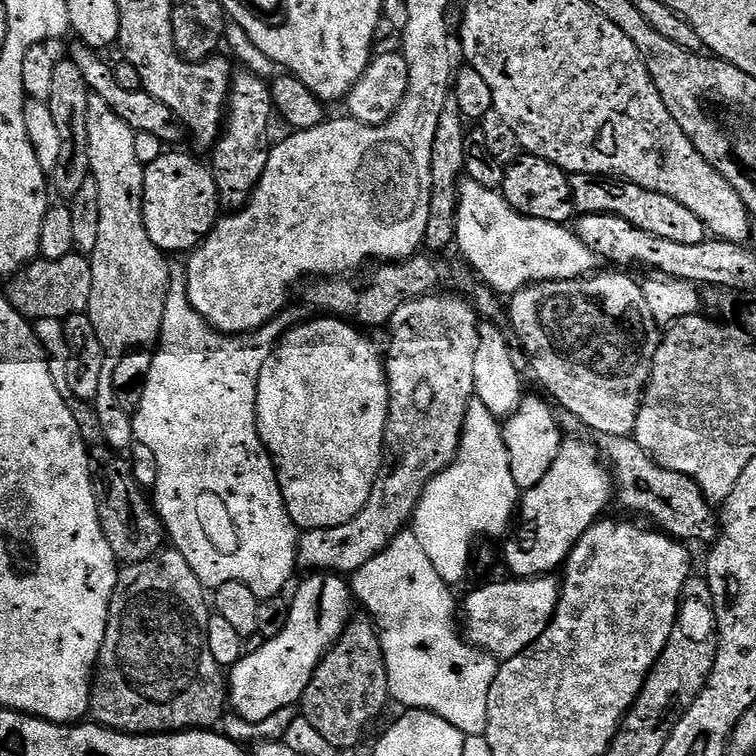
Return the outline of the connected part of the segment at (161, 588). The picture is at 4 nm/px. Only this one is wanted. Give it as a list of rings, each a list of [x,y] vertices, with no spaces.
[[[173,546],[165,547],[141,564],[124,564],[120,568],[116,597],[108,611],[106,638],[94,669],[90,716],[95,723],[130,736],[157,736],[163,732],[212,730],[223,721],[226,676],[214,662],[214,654],[210,654],[210,608],[203,604],[204,595],[205,587]]]

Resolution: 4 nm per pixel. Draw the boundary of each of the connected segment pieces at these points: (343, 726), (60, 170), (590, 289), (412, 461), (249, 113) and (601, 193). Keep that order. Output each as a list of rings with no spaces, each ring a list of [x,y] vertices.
[[[353,619],[335,644],[324,653],[298,705],[299,711],[309,720],[310,725],[339,750],[358,747],[364,731],[383,714],[384,707],[390,704],[380,634],[371,619],[363,619]]]
[[[71,58],[57,59],[53,63],[52,89],[48,96],[50,112],[58,125],[58,135],[62,138],[64,154],[58,158],[58,166],[50,173],[50,188],[64,198],[70,198],[82,190],[82,182],[90,178],[88,167],[88,139],[86,138],[86,118],[88,117],[88,84],[82,78],[82,70]]]
[[[597,271],[595,274],[579,276],[573,280],[543,280],[540,284],[528,284],[520,292],[511,293],[512,300],[512,328],[520,339],[519,347],[528,358],[530,372],[536,375],[536,380],[569,412],[577,416],[588,428],[593,428],[600,436],[632,436],[636,430],[636,419],[640,413],[640,405],[644,399],[644,389],[648,386],[648,379],[652,376],[652,359],[658,350],[662,339],[662,328],[653,312],[653,303],[647,300],[641,281],[631,280],[623,276],[623,271]]]
[[[429,294],[427,296],[417,296],[409,298],[405,304],[398,306],[398,310],[392,315],[390,321],[390,329],[392,333],[388,336],[388,353],[383,353],[384,373],[388,376],[388,421],[384,430],[384,459],[380,462],[380,472],[376,475],[374,482],[374,490],[370,490],[370,498],[366,502],[366,506],[362,510],[358,510],[358,514],[354,514],[354,518],[350,518],[350,522],[346,522],[342,526],[334,526],[333,528],[310,528],[299,533],[297,541],[296,563],[302,569],[309,568],[307,571],[312,574],[351,574],[359,570],[362,566],[366,566],[366,562],[370,562],[370,558],[374,558],[388,543],[395,540],[396,536],[405,531],[409,527],[412,515],[416,512],[419,499],[422,498],[423,491],[426,490],[427,484],[435,478],[440,472],[451,467],[452,460],[456,456],[459,449],[460,435],[463,432],[463,420],[466,418],[467,408],[476,395],[476,387],[474,386],[474,354],[478,350],[478,338],[480,337],[481,317],[478,315],[475,307],[463,295],[460,294],[444,294],[448,296],[440,296],[441,294]]]
[[[237,71],[228,97],[226,127],[221,131],[219,140],[210,152],[210,171],[220,195],[221,205],[228,207],[229,204],[229,209],[232,210],[243,208],[251,198],[252,191],[258,186],[268,161],[268,127],[272,124],[272,116],[274,120],[269,81],[264,81],[252,72]]]
[[[575,174],[571,177],[571,181],[572,200],[576,204],[577,213],[614,214],[638,226],[638,230],[646,230],[646,234],[654,234],[658,238],[670,238],[670,242],[683,242],[686,246],[694,246],[694,242],[702,242],[706,238],[706,229],[698,214],[686,210],[682,202],[674,202],[674,198],[666,194],[646,190],[634,182],[615,176]]]

